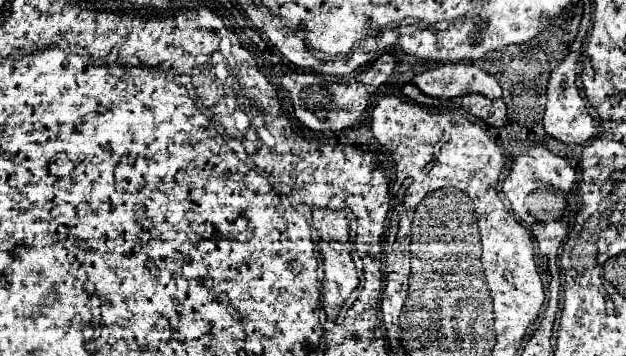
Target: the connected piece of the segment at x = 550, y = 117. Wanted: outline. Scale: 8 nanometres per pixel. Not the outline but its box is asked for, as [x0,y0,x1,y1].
[543,63,601,145]

